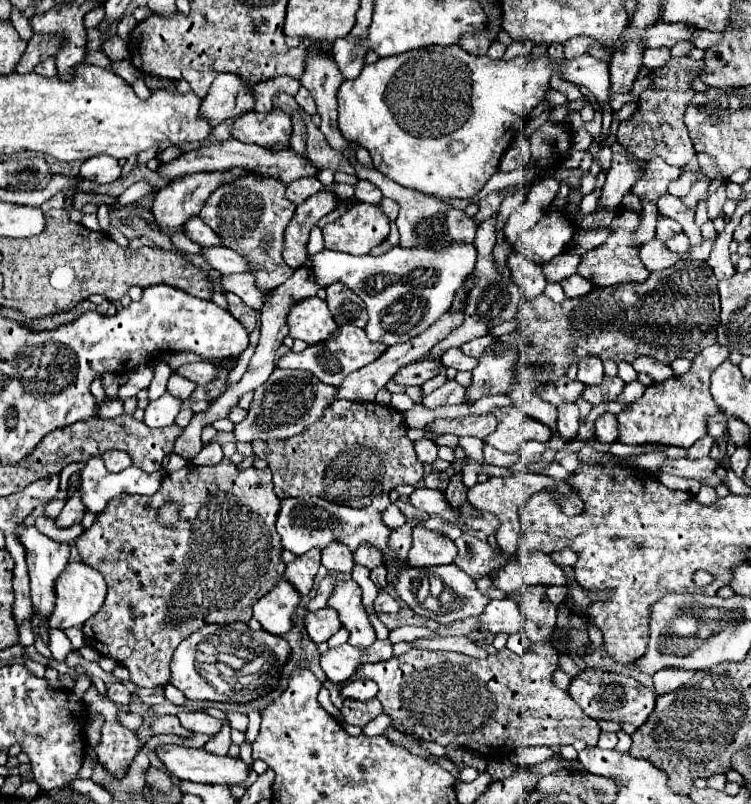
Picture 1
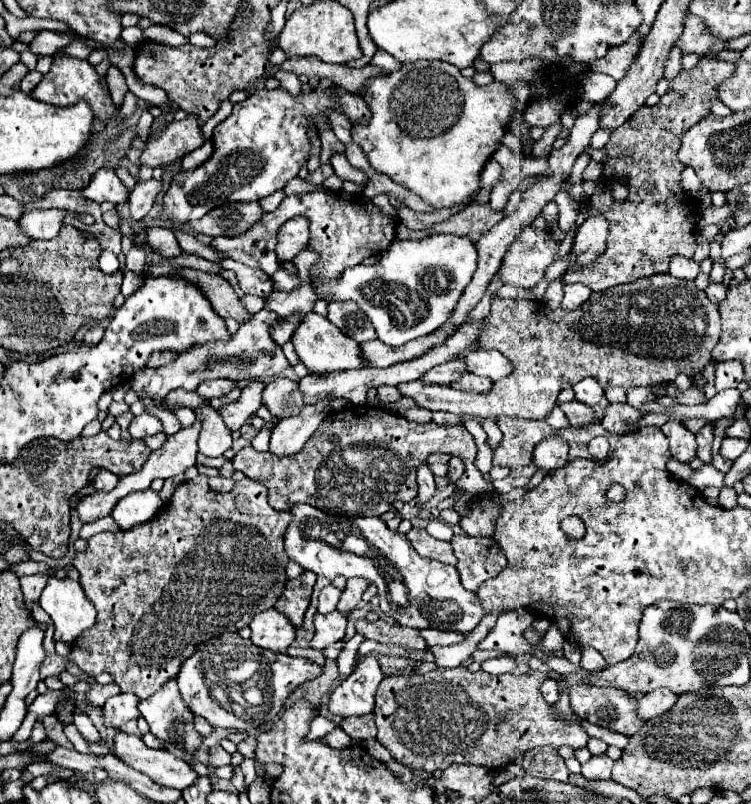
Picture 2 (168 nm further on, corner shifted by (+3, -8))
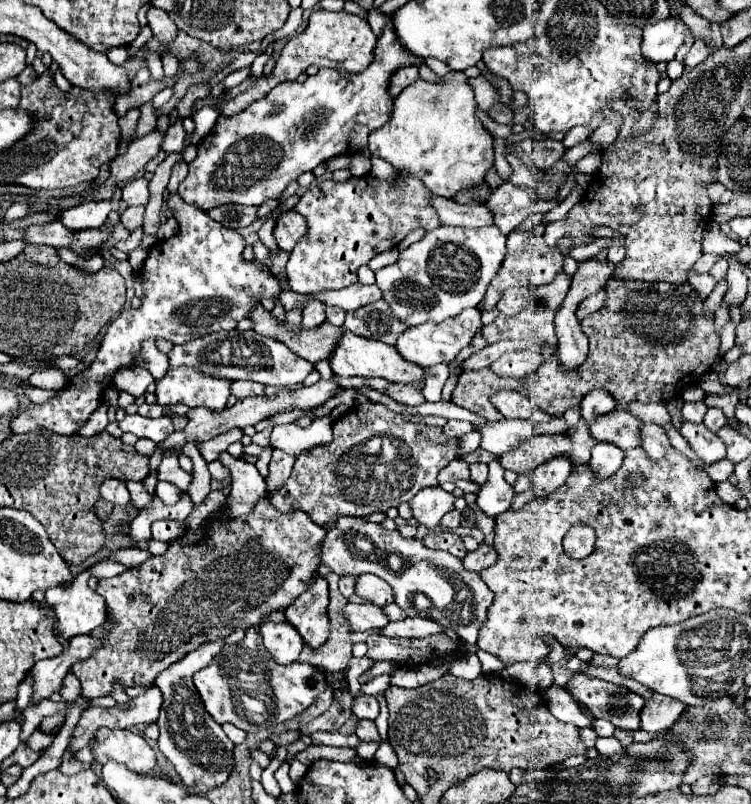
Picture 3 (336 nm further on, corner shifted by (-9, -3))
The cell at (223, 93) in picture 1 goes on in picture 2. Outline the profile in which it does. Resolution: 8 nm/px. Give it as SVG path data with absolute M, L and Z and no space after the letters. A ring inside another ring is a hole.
M188 116L180 122L172 122L160 134L146 142L144 152L140 156L140 166L156 168L160 164L176 162L184 154L200 148L202 142L204 138L194 116Z

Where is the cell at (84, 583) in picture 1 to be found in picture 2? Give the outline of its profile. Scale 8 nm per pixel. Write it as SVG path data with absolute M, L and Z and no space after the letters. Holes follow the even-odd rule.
M48 578L38 604L54 622L54 640L72 644L96 622L96 608L88 602L82 586L70 578Z

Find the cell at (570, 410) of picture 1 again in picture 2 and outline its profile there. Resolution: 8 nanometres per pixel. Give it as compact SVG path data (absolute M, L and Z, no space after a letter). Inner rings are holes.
M552 436L544 442L540 442L534 450L534 464L538 470L554 472L562 468L568 462L568 444L562 436Z

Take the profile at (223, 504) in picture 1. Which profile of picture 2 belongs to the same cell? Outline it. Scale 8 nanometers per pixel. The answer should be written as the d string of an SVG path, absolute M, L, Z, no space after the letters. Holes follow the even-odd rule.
M196 476L194 480L186 480L182 482L176 492L170 498L170 504L166 504L164 510L160 510L160 514L156 518L152 518L150 522L144 522L140 526L134 526L128 532L100 532L96 536L92 536L88 540L88 552L78 552L74 558L74 568L80 572L80 584L84 588L84 594L88 596L88 600L94 604L94 608L98 610L96 616L96 624L88 630L84 630L84 634L80 634L80 638L76 638L76 642L72 644L72 654L69 658L63 659L57 654L46 656L44 664L40 667L40 678L45 680L48 676L58 676L60 672L66 670L68 662L74 662L82 672L90 674L90 676L98 676L100 672L108 672L112 674L114 682L120 686L122 692L132 692L138 698L148 698L150 694L154 694L156 690L162 688L164 682L168 682L170 678L174 678L180 670L180 664L190 658L196 650L198 644L218 638L224 632L236 632L244 626L250 624L250 620L264 610L270 610L276 600L280 598L284 584L286 584L286 564L288 564L288 556L284 554L284 534L288 524L292 522L292 514L290 512L278 512L274 510L268 500L266 500L266 486L262 486L260 482L254 482L250 478L244 478L240 482L236 482L234 490L226 492L226 494L216 494L208 488L208 476Z

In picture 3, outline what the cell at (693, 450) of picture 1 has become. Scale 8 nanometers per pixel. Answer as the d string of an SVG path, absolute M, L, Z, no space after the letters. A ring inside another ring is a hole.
M708 409L706 417L704 417L704 425L712 431L712 433L718 433L724 425L726 425L726 417L720 409Z

